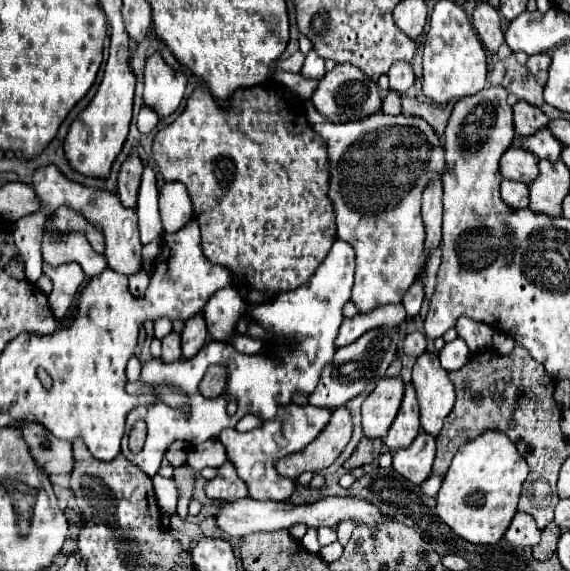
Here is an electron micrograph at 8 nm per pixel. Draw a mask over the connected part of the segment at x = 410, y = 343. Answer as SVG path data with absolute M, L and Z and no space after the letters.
M412 332L404 338L404 354L418 358L422 352L426 352L426 336L422 332Z

